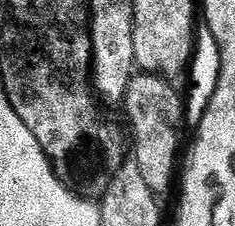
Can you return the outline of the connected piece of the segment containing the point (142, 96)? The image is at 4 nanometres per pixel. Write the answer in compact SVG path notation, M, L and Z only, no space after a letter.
M148 73L134 74L129 82L129 88L123 100L125 115L133 126L131 131L131 151L137 154L136 174L147 181L147 189L151 189L154 195L164 196L164 191L174 190L173 174L178 174L177 150L181 147L181 135L177 132L177 126L185 115L185 107L181 104L181 95L173 88L172 82L166 81L159 75Z

